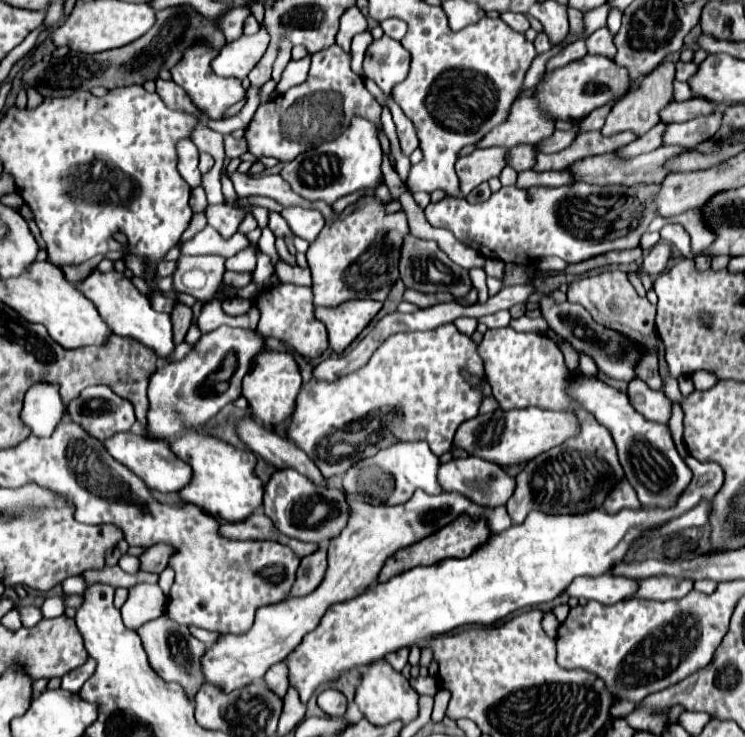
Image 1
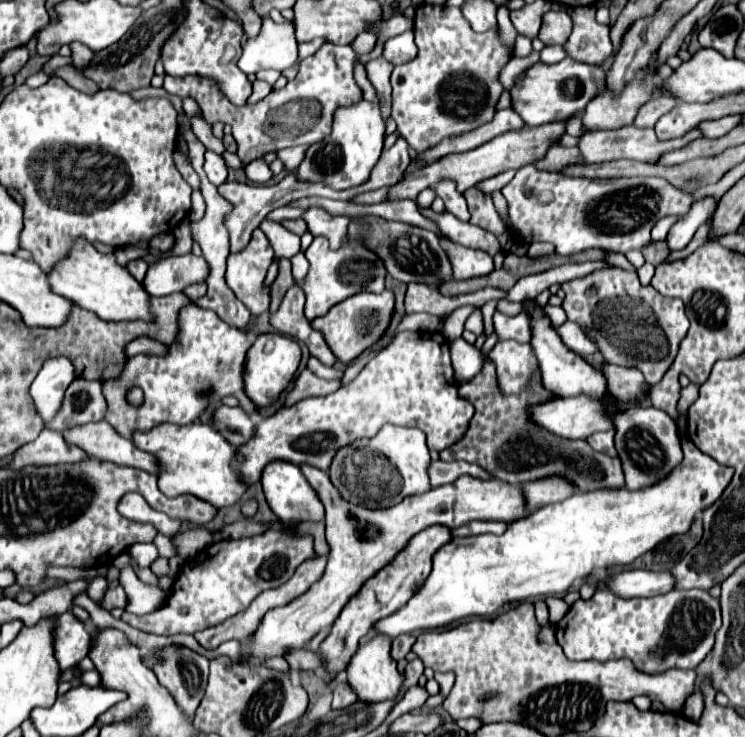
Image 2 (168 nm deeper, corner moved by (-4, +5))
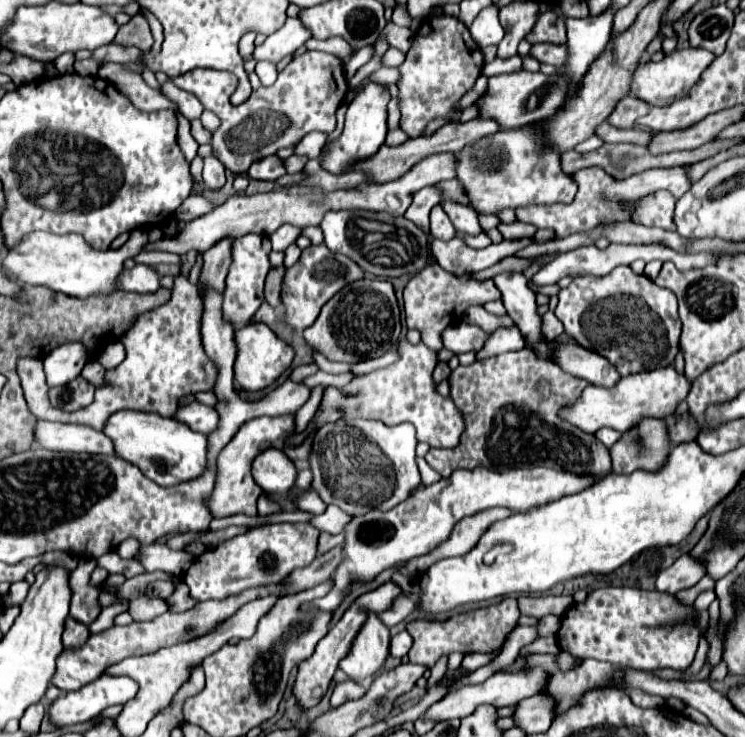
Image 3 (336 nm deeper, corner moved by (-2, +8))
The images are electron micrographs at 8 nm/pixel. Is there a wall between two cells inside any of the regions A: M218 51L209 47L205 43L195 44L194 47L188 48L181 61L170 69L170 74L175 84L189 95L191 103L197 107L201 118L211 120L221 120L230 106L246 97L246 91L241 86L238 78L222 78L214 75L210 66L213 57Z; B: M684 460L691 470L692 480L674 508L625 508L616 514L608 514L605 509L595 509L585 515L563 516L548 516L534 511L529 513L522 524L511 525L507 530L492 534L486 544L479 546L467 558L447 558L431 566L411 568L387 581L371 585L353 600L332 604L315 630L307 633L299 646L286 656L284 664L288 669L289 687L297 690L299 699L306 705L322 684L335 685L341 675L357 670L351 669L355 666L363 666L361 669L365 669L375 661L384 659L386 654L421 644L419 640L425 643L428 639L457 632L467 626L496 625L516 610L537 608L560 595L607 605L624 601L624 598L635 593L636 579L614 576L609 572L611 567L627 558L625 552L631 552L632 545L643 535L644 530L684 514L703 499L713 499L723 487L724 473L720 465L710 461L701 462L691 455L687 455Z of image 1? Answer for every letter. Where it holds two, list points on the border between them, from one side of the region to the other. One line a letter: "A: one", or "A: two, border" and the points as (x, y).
A: one
B: two, border (608, 572), (597, 576), (580, 575), (564, 589), (563, 594)

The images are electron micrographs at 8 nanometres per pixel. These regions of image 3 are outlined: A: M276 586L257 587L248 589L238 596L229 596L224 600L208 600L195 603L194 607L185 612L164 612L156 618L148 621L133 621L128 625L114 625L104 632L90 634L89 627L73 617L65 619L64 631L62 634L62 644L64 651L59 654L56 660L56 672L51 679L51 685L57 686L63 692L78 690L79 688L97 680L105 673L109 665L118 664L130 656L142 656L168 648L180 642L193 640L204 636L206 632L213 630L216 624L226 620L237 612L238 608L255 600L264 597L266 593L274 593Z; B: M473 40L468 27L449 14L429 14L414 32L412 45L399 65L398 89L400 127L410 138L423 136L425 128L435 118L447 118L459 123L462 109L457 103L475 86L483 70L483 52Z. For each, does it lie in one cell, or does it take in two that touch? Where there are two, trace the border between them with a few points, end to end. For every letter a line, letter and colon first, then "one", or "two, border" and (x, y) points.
A: two, border (90, 634), (80, 647), (64, 651)
B: one

